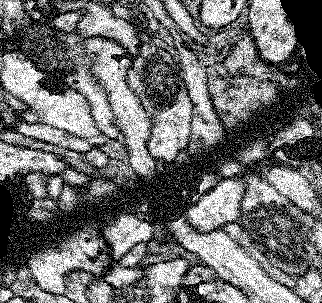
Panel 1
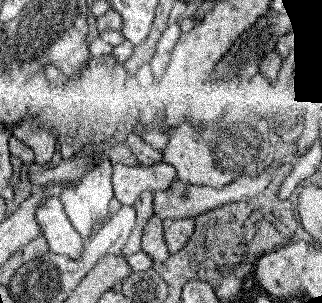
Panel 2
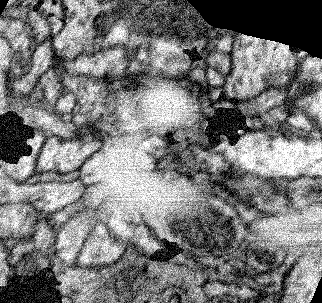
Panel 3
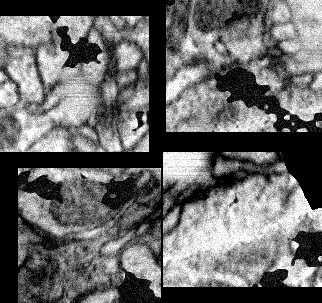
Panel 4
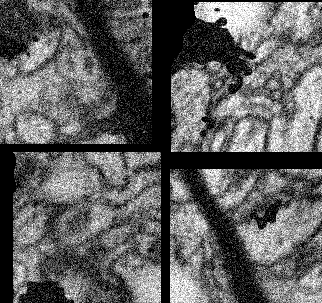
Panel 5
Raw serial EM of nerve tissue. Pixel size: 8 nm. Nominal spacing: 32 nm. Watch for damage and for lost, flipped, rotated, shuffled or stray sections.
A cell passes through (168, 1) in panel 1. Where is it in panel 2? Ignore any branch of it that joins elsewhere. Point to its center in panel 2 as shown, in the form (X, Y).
(308, 164)

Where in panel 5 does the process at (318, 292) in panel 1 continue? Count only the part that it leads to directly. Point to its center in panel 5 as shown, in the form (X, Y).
(30, 225)

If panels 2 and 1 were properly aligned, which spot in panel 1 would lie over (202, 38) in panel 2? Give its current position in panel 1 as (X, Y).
(45, 105)

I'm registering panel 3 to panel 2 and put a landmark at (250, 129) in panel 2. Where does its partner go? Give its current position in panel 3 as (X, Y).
(227, 228)

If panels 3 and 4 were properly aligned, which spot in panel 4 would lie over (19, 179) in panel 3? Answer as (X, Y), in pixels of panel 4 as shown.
(41, 107)

